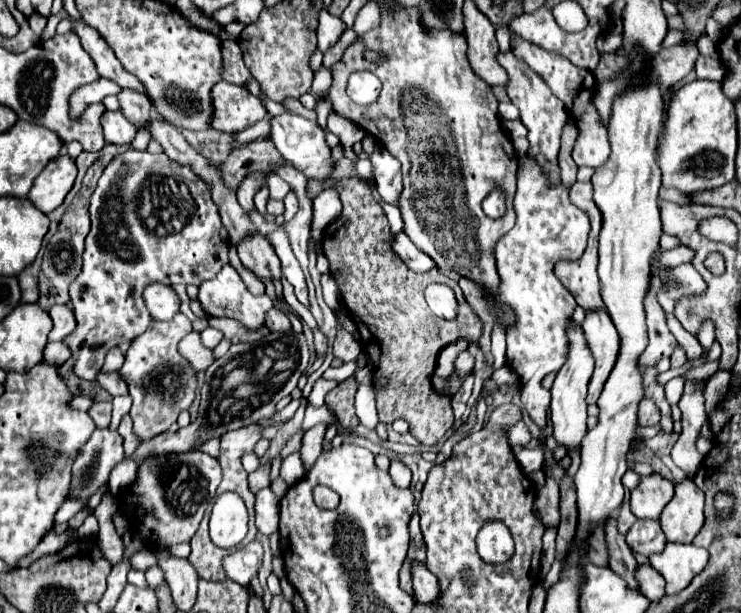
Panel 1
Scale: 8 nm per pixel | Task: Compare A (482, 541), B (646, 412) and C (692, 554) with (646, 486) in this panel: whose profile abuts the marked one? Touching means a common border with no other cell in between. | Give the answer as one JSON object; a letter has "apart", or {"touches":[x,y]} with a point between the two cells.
{"A":"apart","B":"apart","C":"apart"}

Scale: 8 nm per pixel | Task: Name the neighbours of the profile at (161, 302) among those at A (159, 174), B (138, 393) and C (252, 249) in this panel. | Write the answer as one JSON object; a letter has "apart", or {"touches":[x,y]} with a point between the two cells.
{"A":{"touches":[143,299]},"B":{"touches":[166,320]},"C":"apart"}

